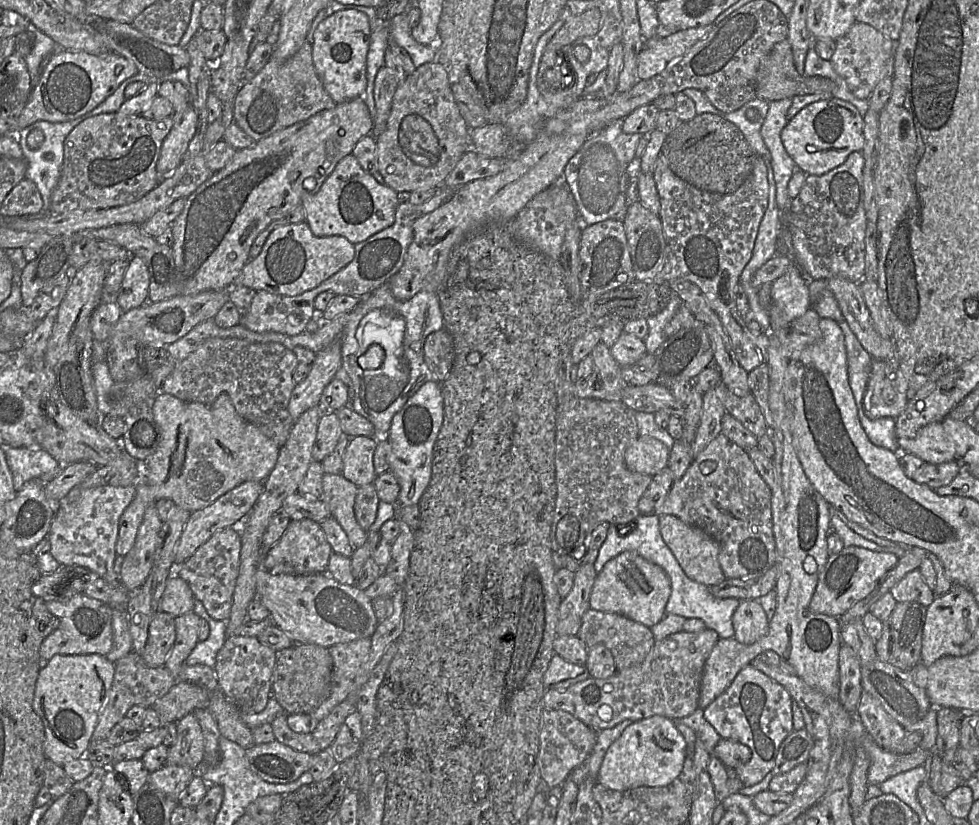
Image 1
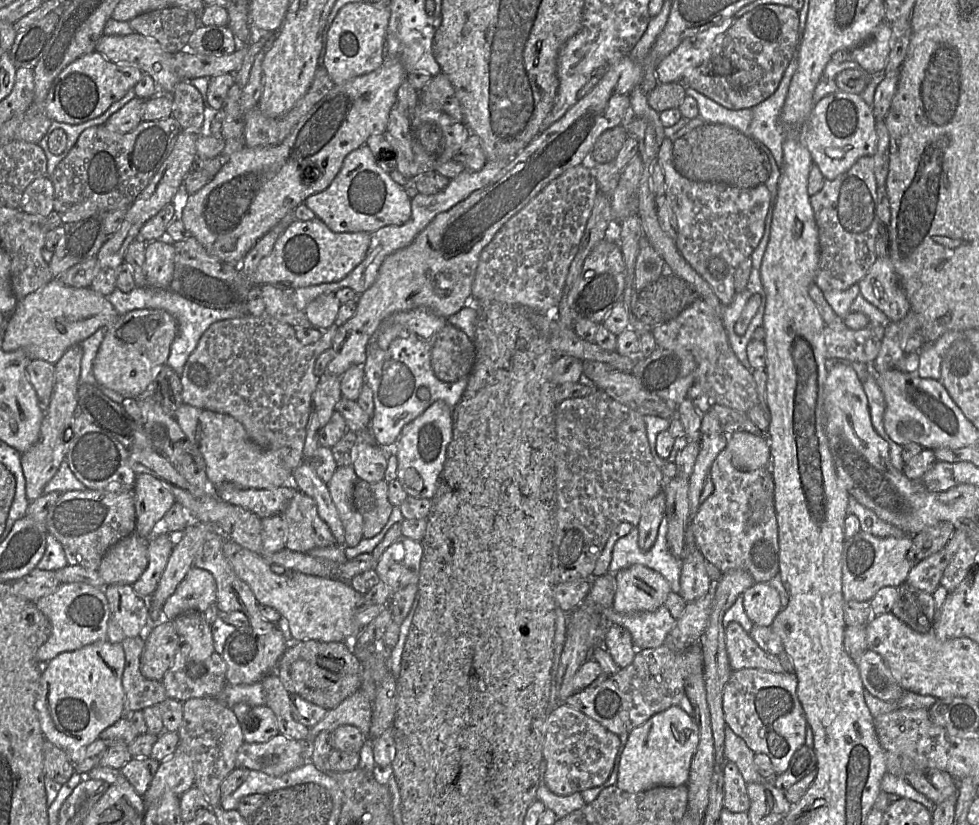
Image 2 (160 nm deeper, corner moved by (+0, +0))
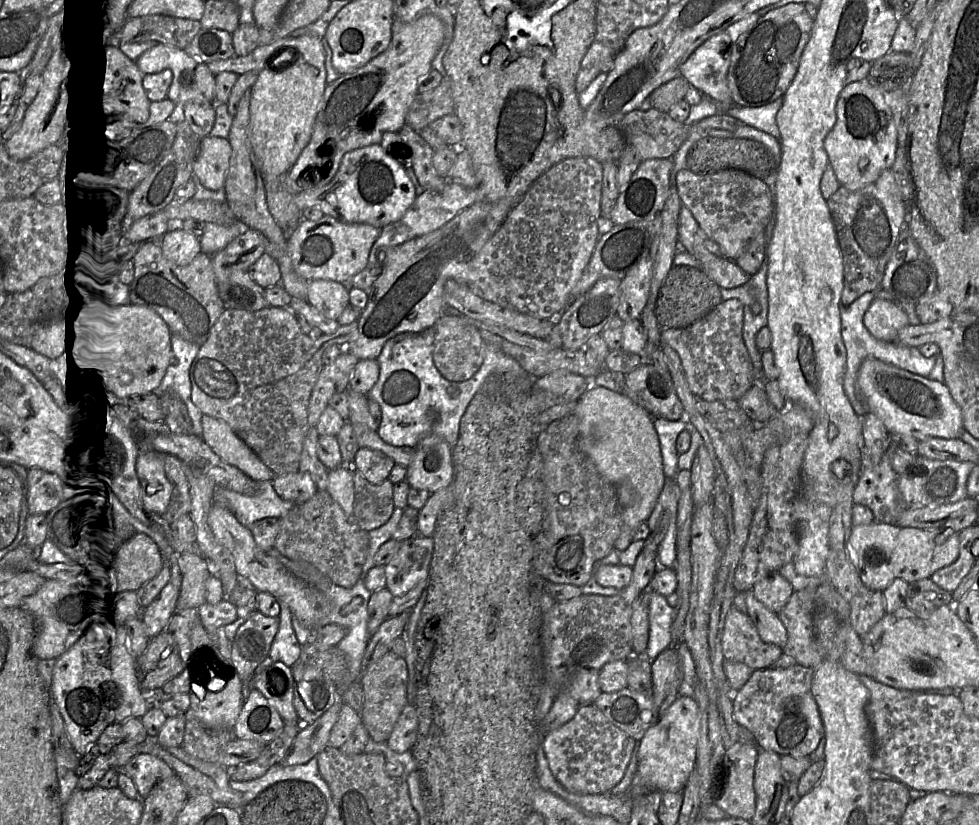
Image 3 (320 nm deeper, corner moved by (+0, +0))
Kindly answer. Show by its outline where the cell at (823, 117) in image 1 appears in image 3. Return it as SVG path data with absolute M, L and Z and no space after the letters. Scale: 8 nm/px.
M868 80L845 85L836 103L836 122L824 139L829 165L841 185L858 190L874 183L896 159L898 135L885 93Z

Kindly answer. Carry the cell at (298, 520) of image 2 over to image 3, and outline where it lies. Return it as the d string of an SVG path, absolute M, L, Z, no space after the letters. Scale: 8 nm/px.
M301 471L275 476L272 485L281 499L295 504L308 501L317 492L316 484L311 476Z

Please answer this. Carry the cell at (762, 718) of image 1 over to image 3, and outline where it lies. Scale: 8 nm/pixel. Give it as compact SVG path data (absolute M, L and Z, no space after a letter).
M795 664L785 669L754 670L746 684L733 694L733 717L750 731L761 749L780 756L808 757L824 738L817 703L811 692L813 668Z

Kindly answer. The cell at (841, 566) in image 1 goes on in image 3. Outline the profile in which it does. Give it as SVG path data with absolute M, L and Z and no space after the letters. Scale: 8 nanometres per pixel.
M876 521L867 525L852 525L852 532L849 538L850 560L863 586L869 590L882 592L896 578L901 578L910 584L921 579L930 578L938 569L948 566L957 560L960 548L959 532L951 534L942 544L936 544L935 539L941 533L939 527L918 529Z

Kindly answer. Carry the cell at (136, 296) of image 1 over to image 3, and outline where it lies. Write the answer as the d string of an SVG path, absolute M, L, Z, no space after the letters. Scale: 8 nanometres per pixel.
M182 228L168 231L159 243L164 257L178 266L188 265L202 252L200 238Z

